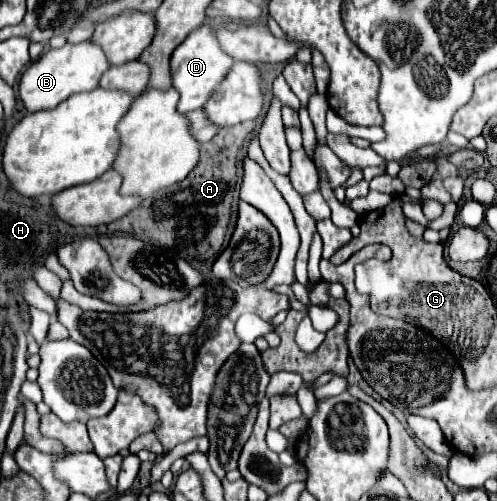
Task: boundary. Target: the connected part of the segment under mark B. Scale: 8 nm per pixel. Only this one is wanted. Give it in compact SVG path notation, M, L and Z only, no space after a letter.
M90 39L82 43L66 43L60 49L50 49L26 69L20 79L20 99L30 113L40 109L54 109L74 93L96 89L100 77L104 75L104 71L108 71L108 67L110 63L98 43L92 43Z

